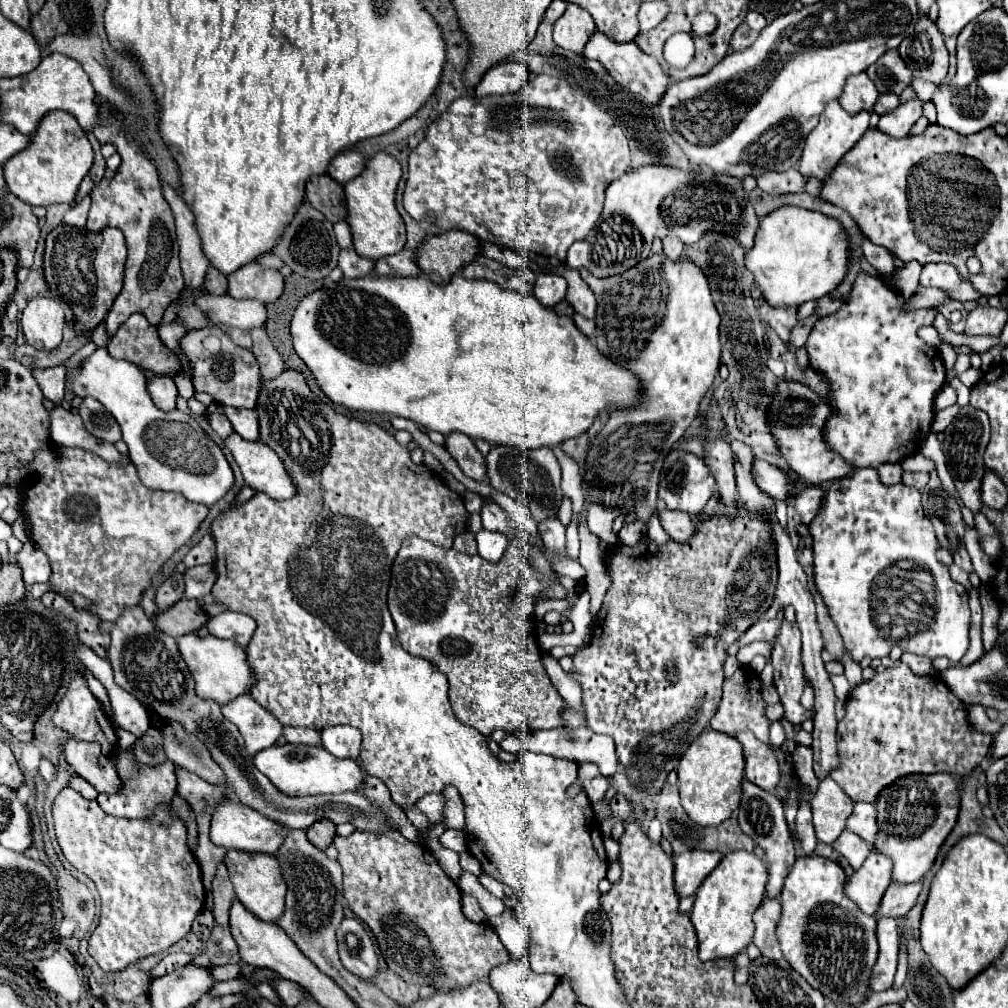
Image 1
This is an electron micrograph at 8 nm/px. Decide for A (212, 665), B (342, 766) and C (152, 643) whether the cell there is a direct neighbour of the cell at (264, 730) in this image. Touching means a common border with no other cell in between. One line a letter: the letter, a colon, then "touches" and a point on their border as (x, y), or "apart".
A: touches (235, 698)
B: touches (263, 749)
C: touches (237, 730)

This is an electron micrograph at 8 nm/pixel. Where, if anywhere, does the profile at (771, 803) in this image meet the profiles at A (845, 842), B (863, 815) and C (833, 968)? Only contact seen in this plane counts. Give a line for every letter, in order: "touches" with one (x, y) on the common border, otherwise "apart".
A: apart
B: apart
C: touches (787, 875)

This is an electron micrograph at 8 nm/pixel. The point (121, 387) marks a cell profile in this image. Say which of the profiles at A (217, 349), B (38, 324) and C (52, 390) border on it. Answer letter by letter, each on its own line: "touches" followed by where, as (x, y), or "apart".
A: apart
B: apart
C: touches (65, 381)

